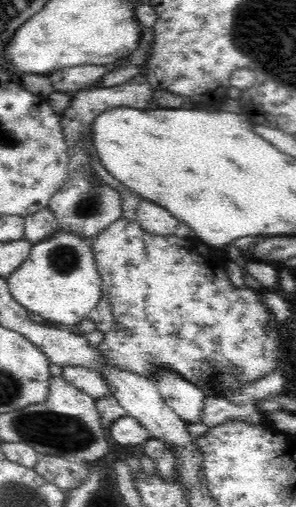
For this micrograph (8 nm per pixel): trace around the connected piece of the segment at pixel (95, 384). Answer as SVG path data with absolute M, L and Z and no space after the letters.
M63 366L61 376L74 387L91 395L95 400L111 394L104 376L98 370L92 370L88 366Z

